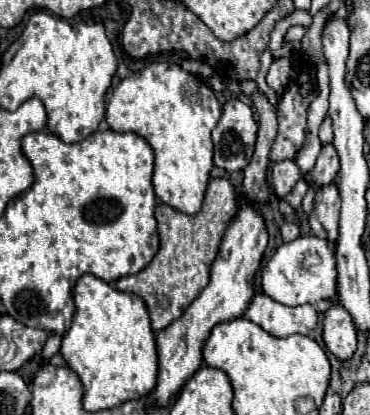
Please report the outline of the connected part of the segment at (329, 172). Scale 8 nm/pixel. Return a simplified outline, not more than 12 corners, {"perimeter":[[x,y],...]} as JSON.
{"perimeter":[[323,143],[315,169],[305,179],[315,189],[339,173],[333,143]]}

